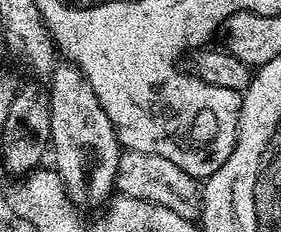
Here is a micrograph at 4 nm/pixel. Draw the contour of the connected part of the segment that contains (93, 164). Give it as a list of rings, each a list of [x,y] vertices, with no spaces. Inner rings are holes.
[[[69,61],[59,62],[50,76],[48,83],[48,106],[50,108],[50,151],[54,153],[53,168],[62,179],[69,196],[75,206],[85,207],[103,206],[115,192],[117,169],[122,154],[122,146],[118,141],[117,131],[111,119],[100,105],[91,83],[77,66]]]

